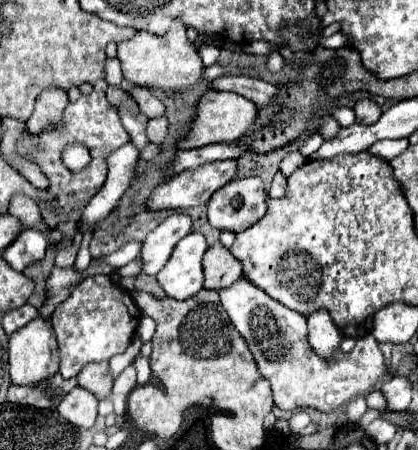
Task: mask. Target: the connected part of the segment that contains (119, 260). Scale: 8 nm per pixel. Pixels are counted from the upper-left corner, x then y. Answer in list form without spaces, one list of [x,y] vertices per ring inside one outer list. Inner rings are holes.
[[[127,242],[125,246],[119,248],[119,256],[105,256],[103,262],[111,264],[115,268],[121,268],[125,264],[129,264],[131,260],[135,260],[139,256],[139,242]]]

